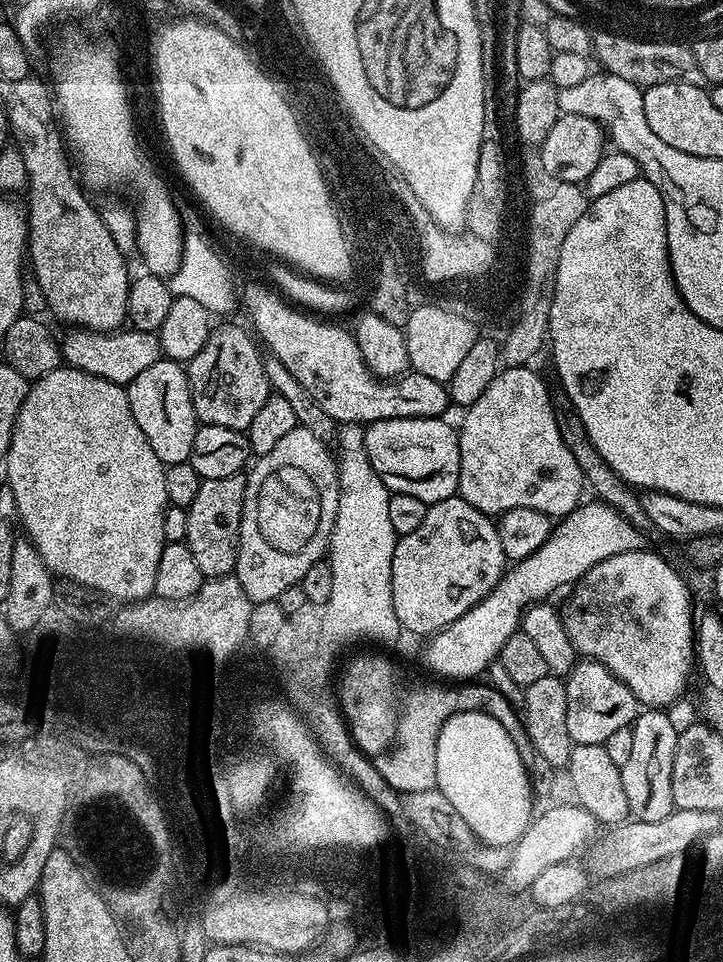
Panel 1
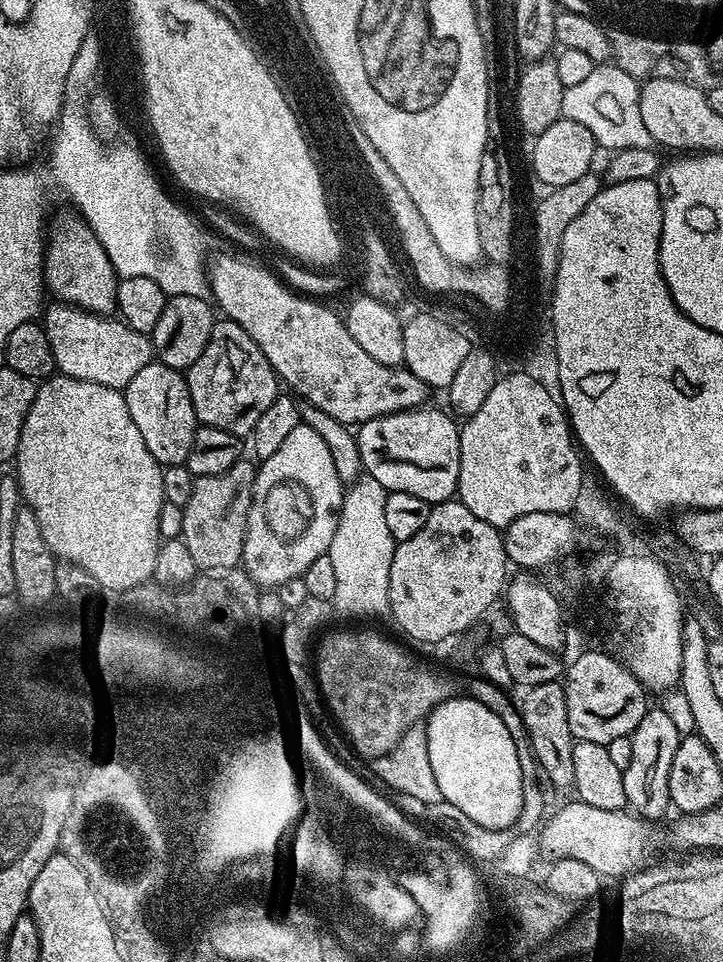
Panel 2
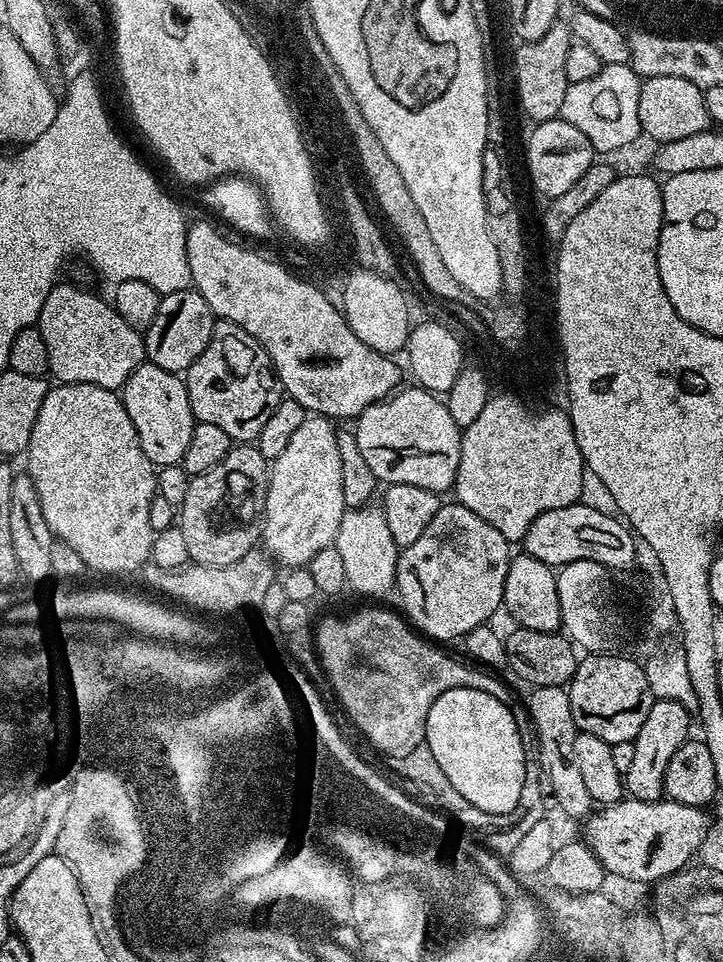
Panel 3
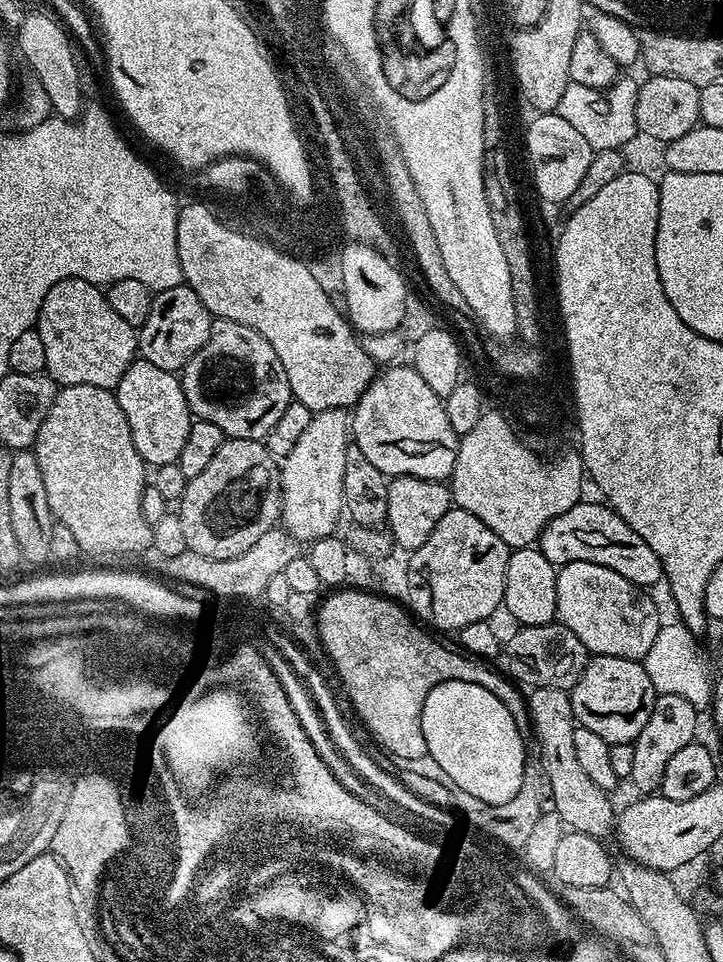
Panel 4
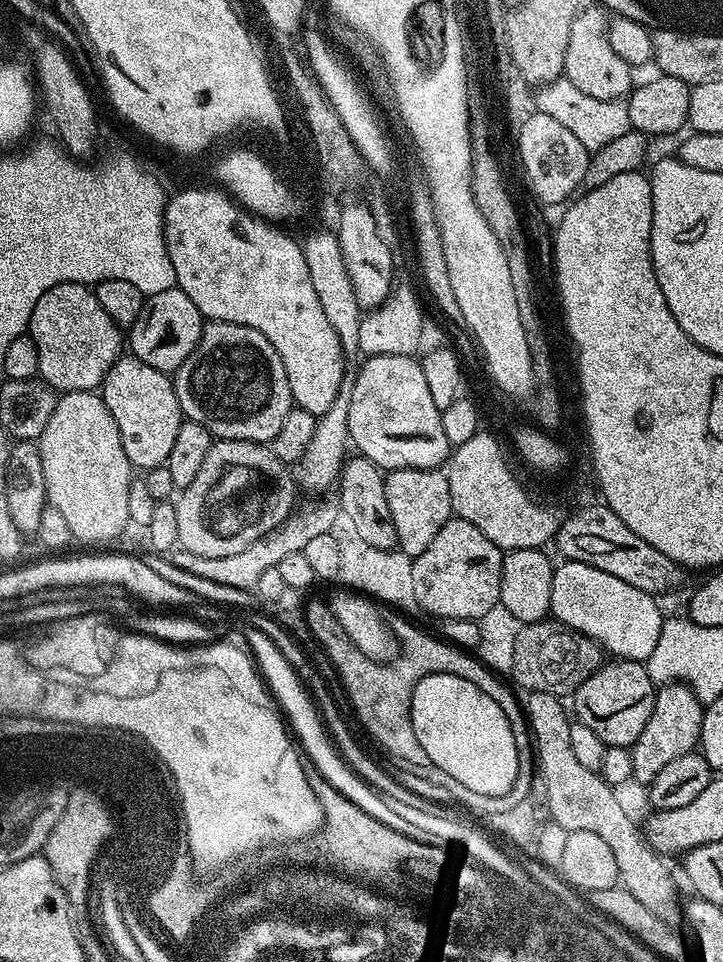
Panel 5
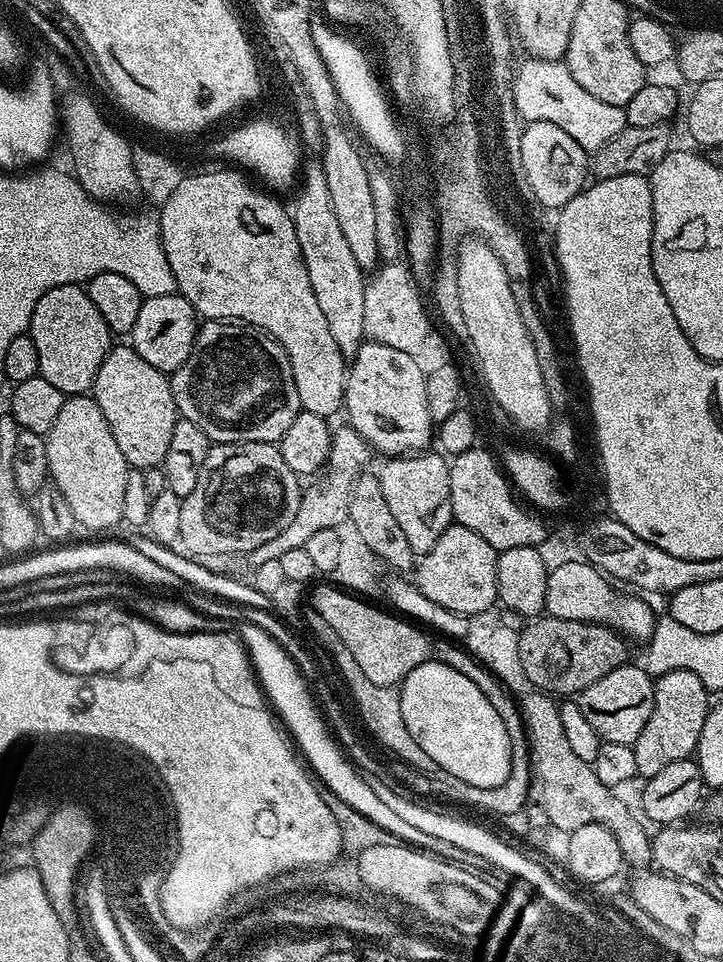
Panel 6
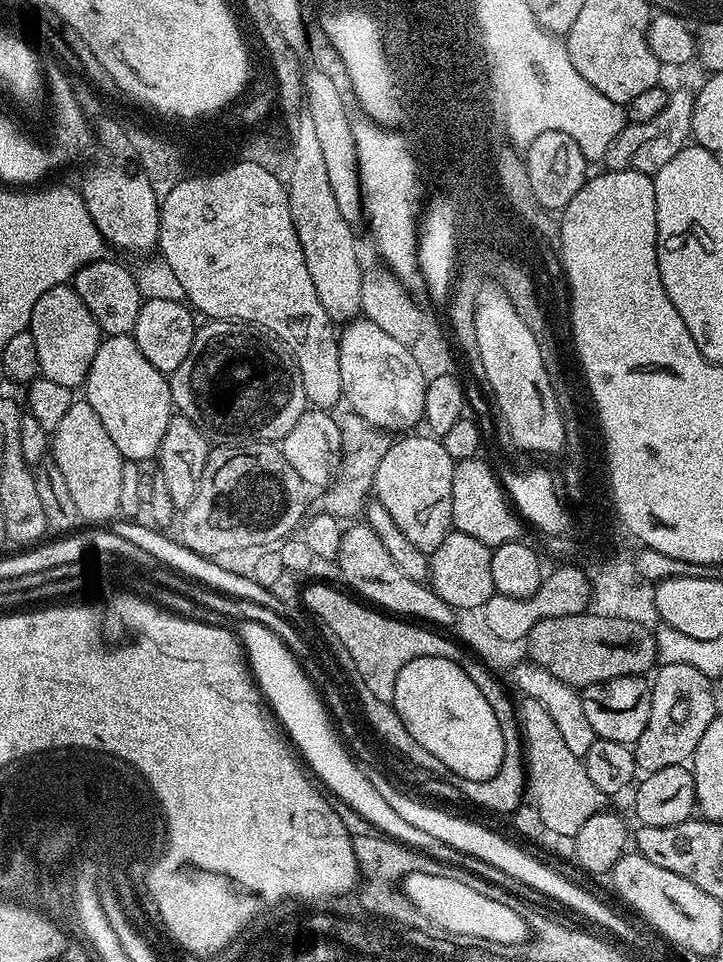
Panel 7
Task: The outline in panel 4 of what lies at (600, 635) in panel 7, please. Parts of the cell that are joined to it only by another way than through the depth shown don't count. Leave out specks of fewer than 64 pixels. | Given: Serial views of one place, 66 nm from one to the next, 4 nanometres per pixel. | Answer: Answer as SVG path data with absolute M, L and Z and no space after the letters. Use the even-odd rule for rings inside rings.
M559 622L529 628L520 626L514 638L506 643L506 654L507 650L507 675L521 685L528 684L529 689L563 688L570 690L578 682L582 670L590 659L590 653L578 640L578 635Z

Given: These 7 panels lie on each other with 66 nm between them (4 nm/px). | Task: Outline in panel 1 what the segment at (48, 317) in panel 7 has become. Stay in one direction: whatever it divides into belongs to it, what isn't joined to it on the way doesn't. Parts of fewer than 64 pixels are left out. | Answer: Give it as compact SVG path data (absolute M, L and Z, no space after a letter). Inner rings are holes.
M79 326L68 330L62 336L62 360L67 367L77 368L83 372L94 374L98 378L106 378L115 384L127 385L142 370L154 366L154 362L162 359L160 337L155 332L137 332L135 330L117 330L114 332L92 332Z

